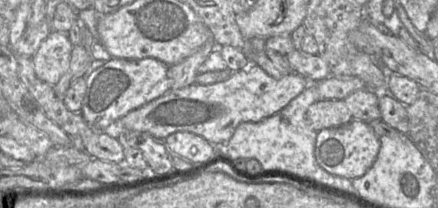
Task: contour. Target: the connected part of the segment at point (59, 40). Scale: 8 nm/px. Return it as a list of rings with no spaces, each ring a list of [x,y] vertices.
[[[51,32],[32,56],[36,76],[55,85],[69,68],[73,45],[68,33]]]

